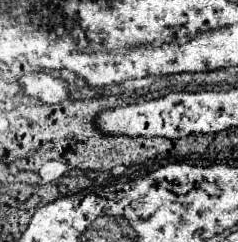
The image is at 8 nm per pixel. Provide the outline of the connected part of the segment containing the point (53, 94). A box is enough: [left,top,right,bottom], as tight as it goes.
[21,71,71,103]

